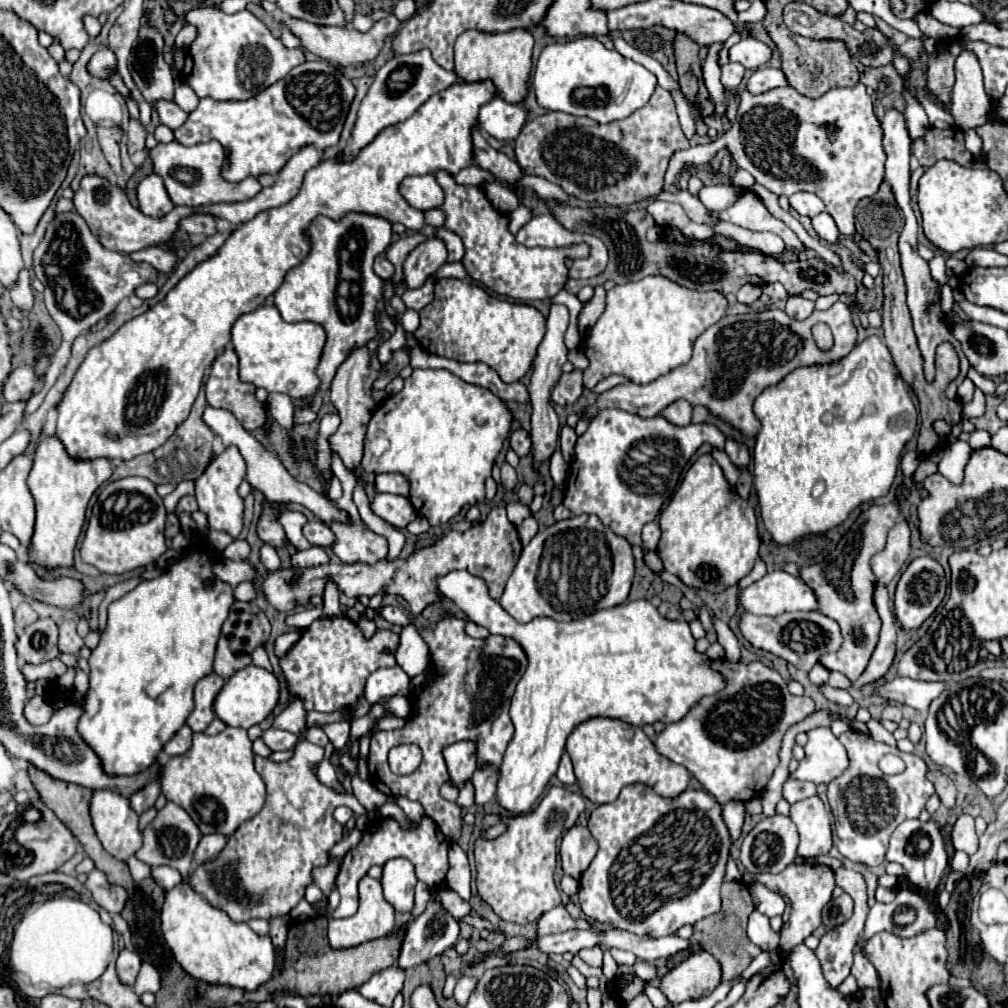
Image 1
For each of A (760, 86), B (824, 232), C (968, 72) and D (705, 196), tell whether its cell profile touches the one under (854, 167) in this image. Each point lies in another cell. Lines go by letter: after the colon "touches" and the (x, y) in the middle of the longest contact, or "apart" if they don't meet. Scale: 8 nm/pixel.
A: touches (765, 92)
B: touches (835, 223)
C: apart
D: apart

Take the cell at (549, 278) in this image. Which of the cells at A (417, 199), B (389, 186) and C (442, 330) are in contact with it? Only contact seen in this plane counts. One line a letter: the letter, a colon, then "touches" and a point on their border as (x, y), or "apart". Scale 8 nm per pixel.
A: touches (441, 188)
B: touches (445, 170)
C: touches (475, 281)

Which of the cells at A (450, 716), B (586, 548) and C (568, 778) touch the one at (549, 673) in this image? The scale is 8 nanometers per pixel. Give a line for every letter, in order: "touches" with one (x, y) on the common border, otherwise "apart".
A: touches (517, 644)
B: touches (554, 618)
C: touches (559, 763)

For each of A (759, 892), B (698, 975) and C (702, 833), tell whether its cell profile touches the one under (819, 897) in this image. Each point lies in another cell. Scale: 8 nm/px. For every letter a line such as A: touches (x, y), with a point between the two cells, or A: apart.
A: touches (773, 892)
B: apart
C: apart

